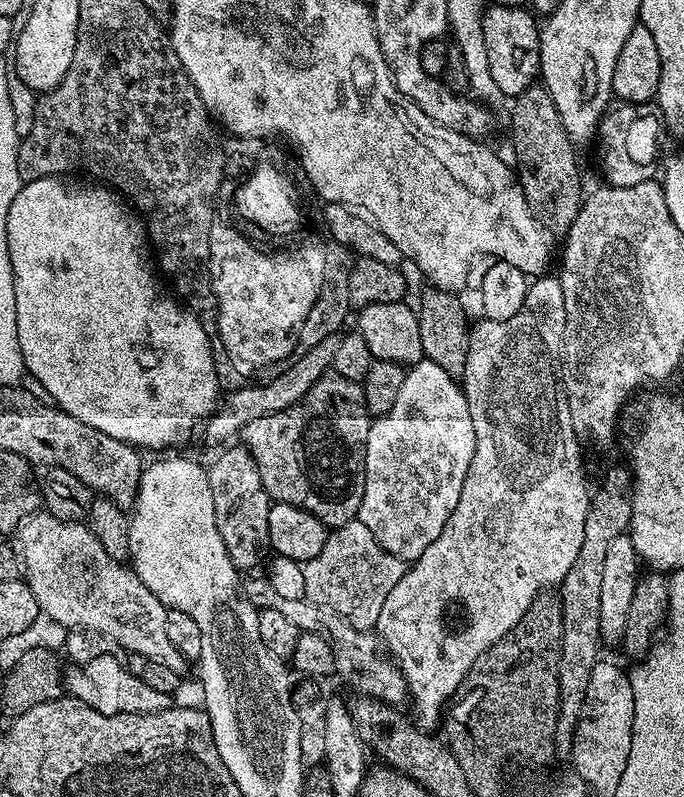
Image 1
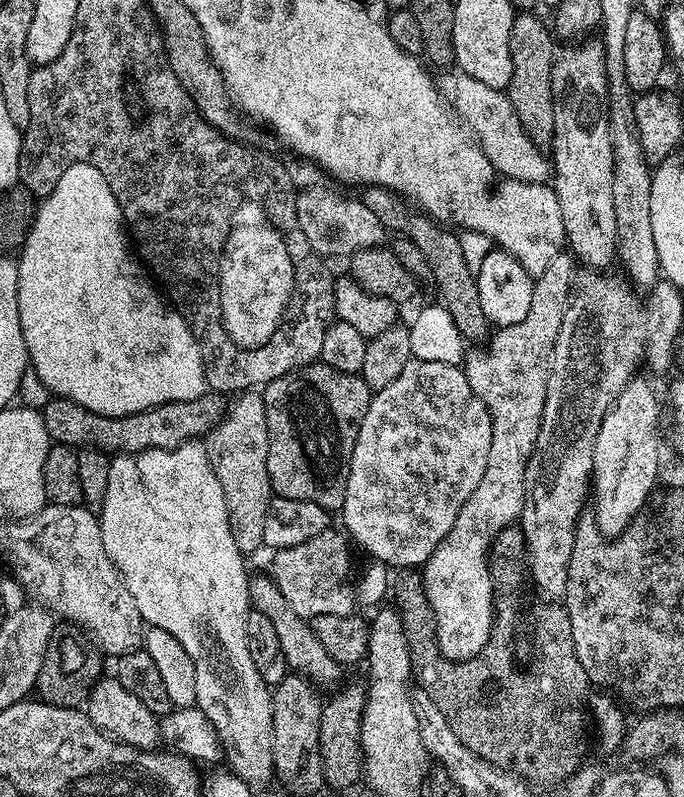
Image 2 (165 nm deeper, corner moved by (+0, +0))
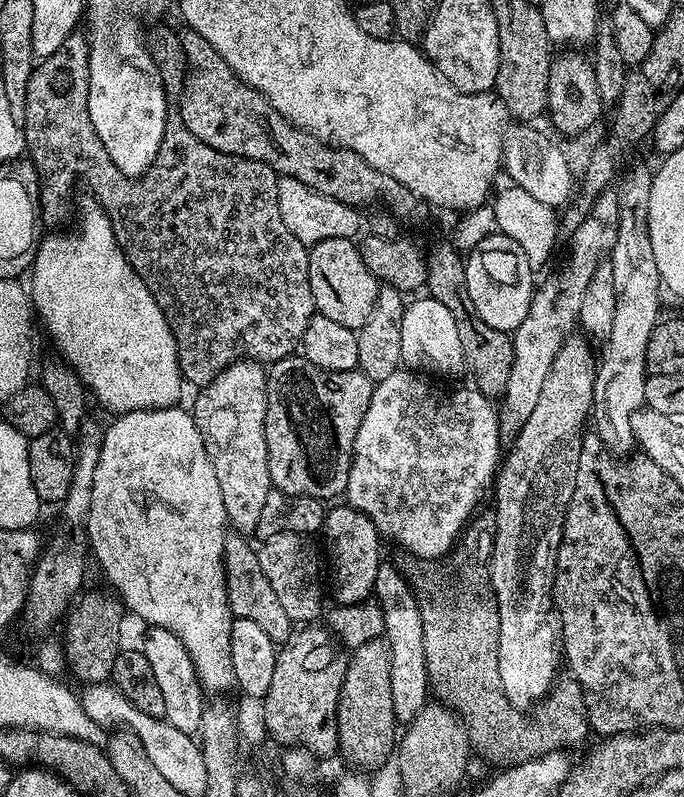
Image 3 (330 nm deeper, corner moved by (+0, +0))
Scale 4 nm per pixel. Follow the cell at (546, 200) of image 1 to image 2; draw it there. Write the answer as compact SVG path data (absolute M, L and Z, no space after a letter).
M536 14L517 15L510 30L510 62L512 73L507 86L508 97L518 114L518 122L538 147L551 149L554 138L554 98L552 97L553 33L536 17Z

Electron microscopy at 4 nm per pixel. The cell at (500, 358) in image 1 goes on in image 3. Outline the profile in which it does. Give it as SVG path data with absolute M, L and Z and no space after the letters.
M609 190L599 196L586 222L574 230L570 241L572 249L568 252L564 269L533 291L526 318L522 318L516 331L511 333L510 382L506 382L502 389L504 405L498 408L501 437L515 438L538 403L538 394L542 394L542 385L546 382L546 374L550 374L550 366L554 366L554 358L568 337L573 335L575 328L572 327L577 327L586 286L590 286L590 278L594 278L594 270L598 270L606 254L611 253L614 238L618 238L619 210L619 195L615 191Z

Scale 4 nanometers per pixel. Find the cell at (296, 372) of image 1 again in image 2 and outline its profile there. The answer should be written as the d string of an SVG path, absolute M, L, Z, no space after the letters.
M205 394L196 400L172 400L132 416L103 416L69 400L52 398L42 408L42 415L48 436L57 444L88 445L107 454L135 454L151 448L176 448L180 444L207 437L226 411L224 400L225 397L220 394Z

